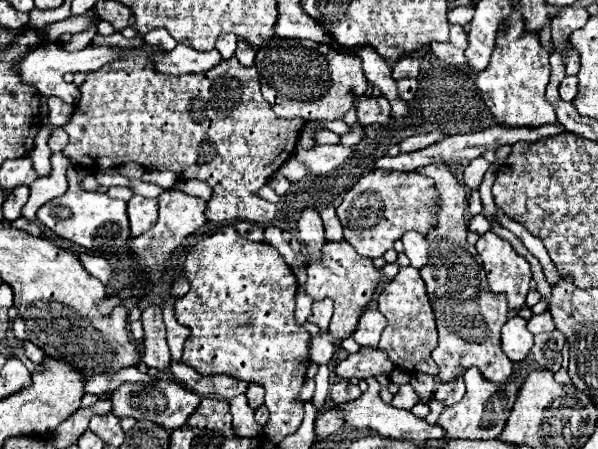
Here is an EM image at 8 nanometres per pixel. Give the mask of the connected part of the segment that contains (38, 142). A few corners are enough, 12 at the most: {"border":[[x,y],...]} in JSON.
{"border":[[50,128],[38,130],[30,152],[38,176],[50,172]]}

